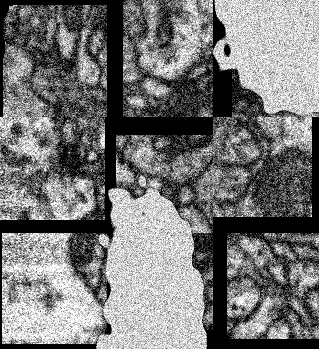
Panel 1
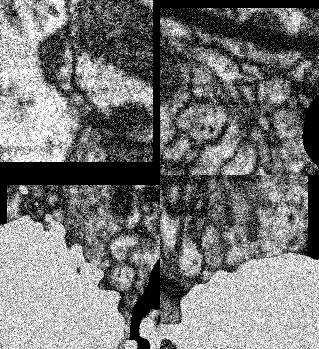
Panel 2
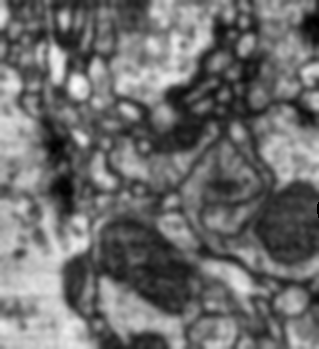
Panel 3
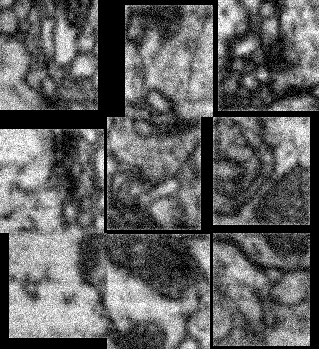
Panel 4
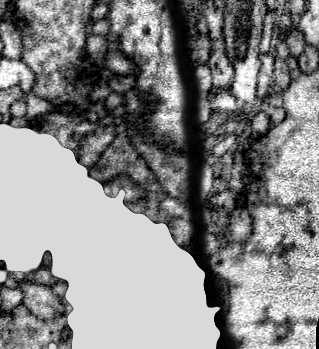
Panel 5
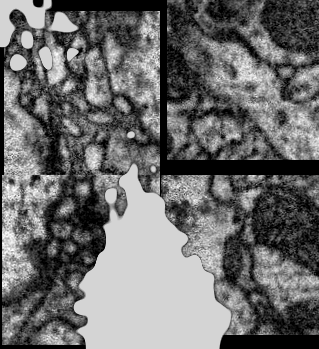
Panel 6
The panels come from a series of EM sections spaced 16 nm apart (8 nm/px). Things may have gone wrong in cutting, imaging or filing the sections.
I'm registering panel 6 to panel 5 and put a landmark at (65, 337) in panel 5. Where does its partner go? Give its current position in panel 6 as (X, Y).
(281, 121)

